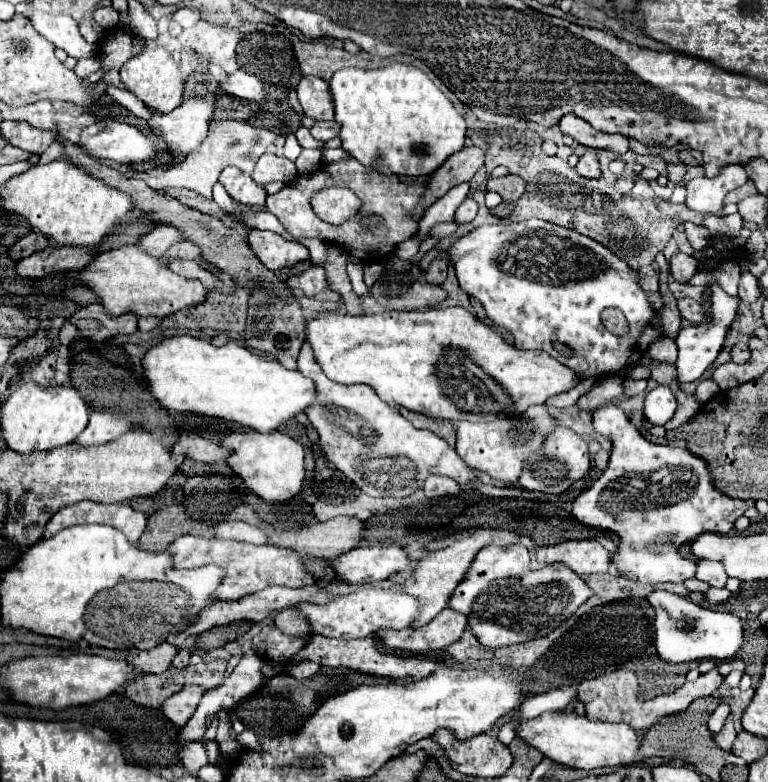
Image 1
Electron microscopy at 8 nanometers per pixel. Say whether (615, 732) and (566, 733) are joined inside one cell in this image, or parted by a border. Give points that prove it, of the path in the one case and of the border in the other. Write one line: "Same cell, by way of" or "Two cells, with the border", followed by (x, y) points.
Same cell, by way of (608, 740)

